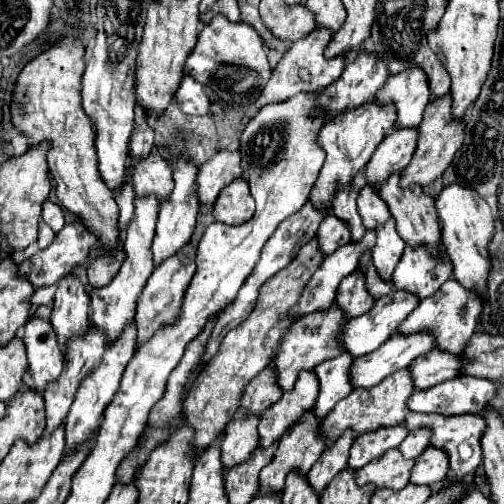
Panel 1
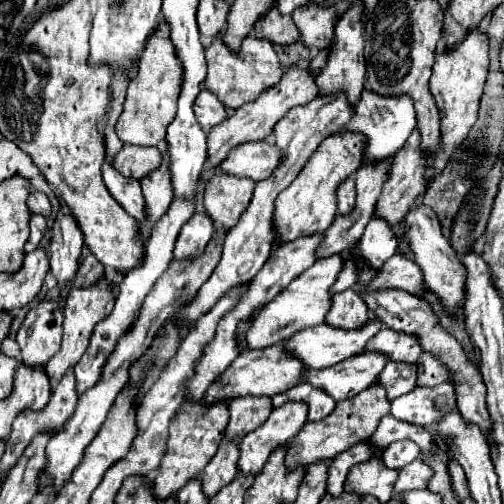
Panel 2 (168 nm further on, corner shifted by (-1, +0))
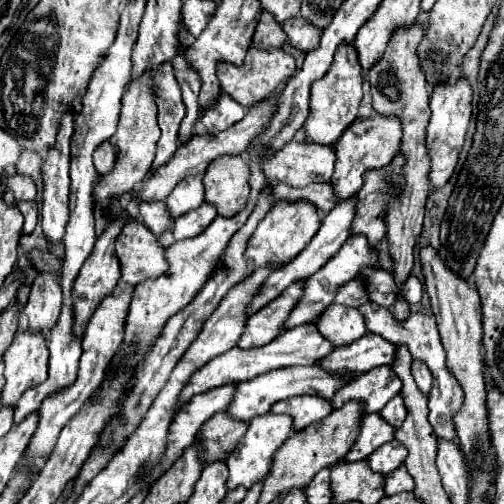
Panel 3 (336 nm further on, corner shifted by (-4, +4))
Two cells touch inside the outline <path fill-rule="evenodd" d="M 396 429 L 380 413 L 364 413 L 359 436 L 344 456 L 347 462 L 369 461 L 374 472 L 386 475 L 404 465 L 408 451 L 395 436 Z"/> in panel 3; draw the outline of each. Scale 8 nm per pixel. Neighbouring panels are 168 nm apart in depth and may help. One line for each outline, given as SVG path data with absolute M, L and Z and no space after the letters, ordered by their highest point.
M364 413L361 420L359 436L351 447L351 451L344 456L347 462L365 460L385 443L391 443L396 439L396 429L380 413Z
M395 439L393 442L385 443L383 447L377 448L372 453L372 456L367 458L367 461L369 461L369 466L374 472L386 475L399 468L399 466L404 465L407 455L407 448Z

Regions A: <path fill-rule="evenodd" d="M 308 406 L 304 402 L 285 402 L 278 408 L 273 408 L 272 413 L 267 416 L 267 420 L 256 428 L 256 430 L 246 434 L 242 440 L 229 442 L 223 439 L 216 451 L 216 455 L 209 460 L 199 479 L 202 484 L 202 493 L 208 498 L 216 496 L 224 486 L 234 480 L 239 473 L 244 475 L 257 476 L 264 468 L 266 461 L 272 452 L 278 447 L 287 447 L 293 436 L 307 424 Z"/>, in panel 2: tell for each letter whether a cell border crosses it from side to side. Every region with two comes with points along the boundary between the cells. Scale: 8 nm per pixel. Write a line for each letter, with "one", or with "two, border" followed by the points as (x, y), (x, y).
A: two, border (239, 443), (239, 455), (236, 462), (239, 472)

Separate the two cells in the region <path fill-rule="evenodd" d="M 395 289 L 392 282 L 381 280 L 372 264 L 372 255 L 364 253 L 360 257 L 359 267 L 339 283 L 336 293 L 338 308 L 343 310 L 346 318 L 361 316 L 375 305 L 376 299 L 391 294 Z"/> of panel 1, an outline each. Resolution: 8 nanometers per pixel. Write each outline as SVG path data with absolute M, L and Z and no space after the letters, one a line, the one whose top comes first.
M364 253L363 257L360 257L359 267L366 277L367 291L372 294L373 298L379 299L381 296L391 294L394 291L395 287L392 282L381 280L379 273L376 272L375 265L372 264L370 253Z
M357 267L357 270L345 276L339 283L335 303L343 310L346 318L356 318L369 312L375 301L367 291L366 277L361 267Z

